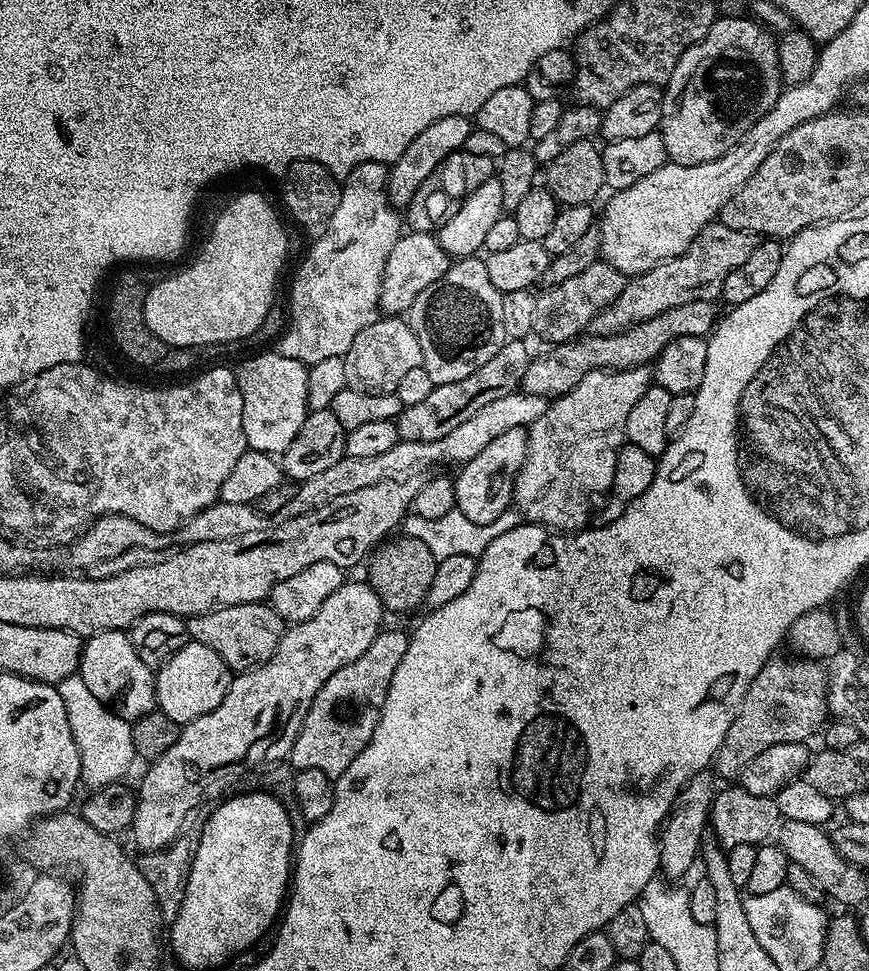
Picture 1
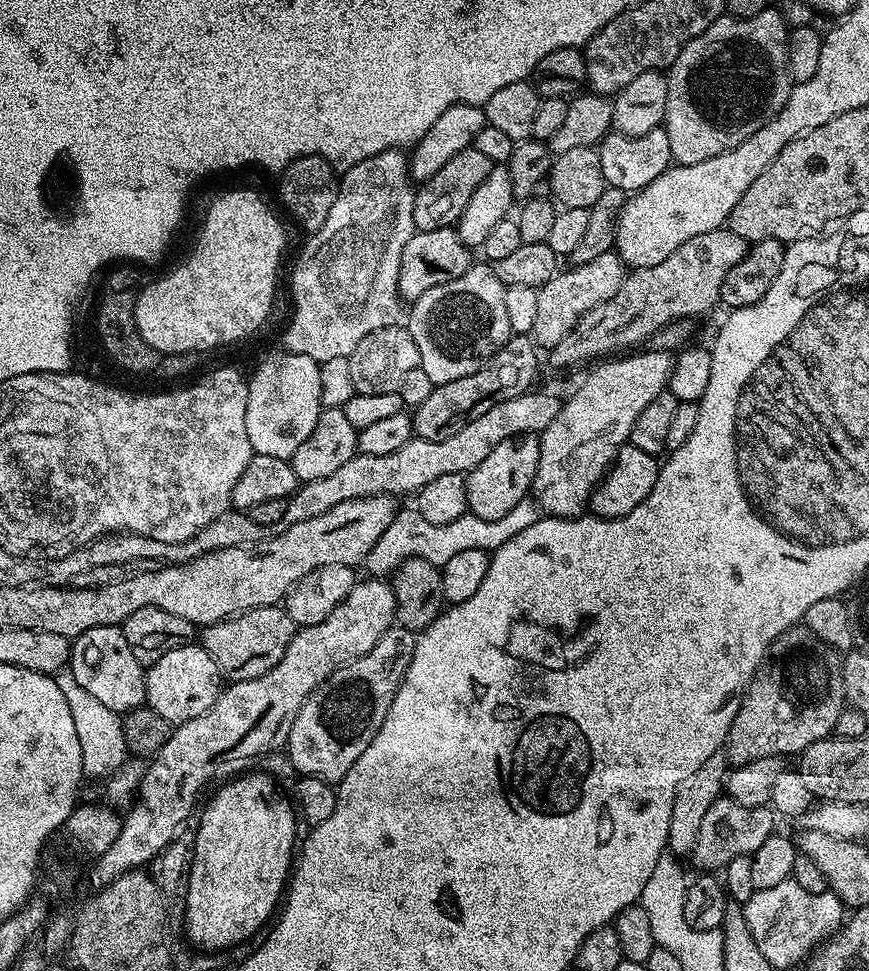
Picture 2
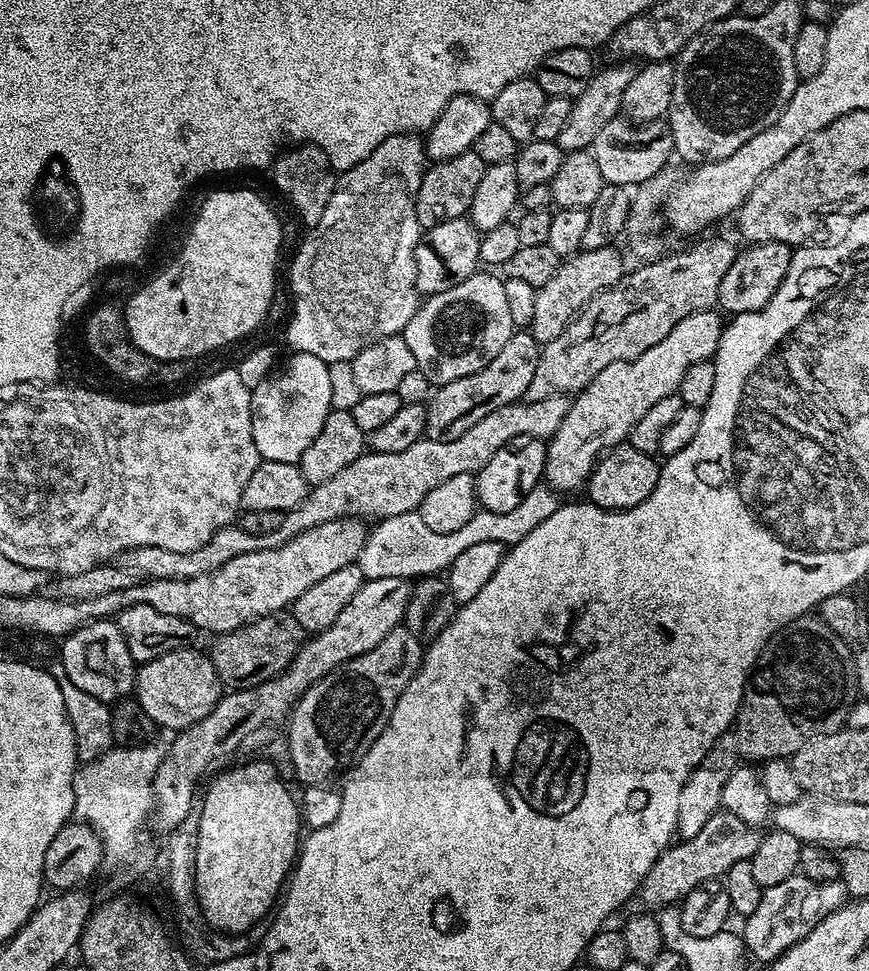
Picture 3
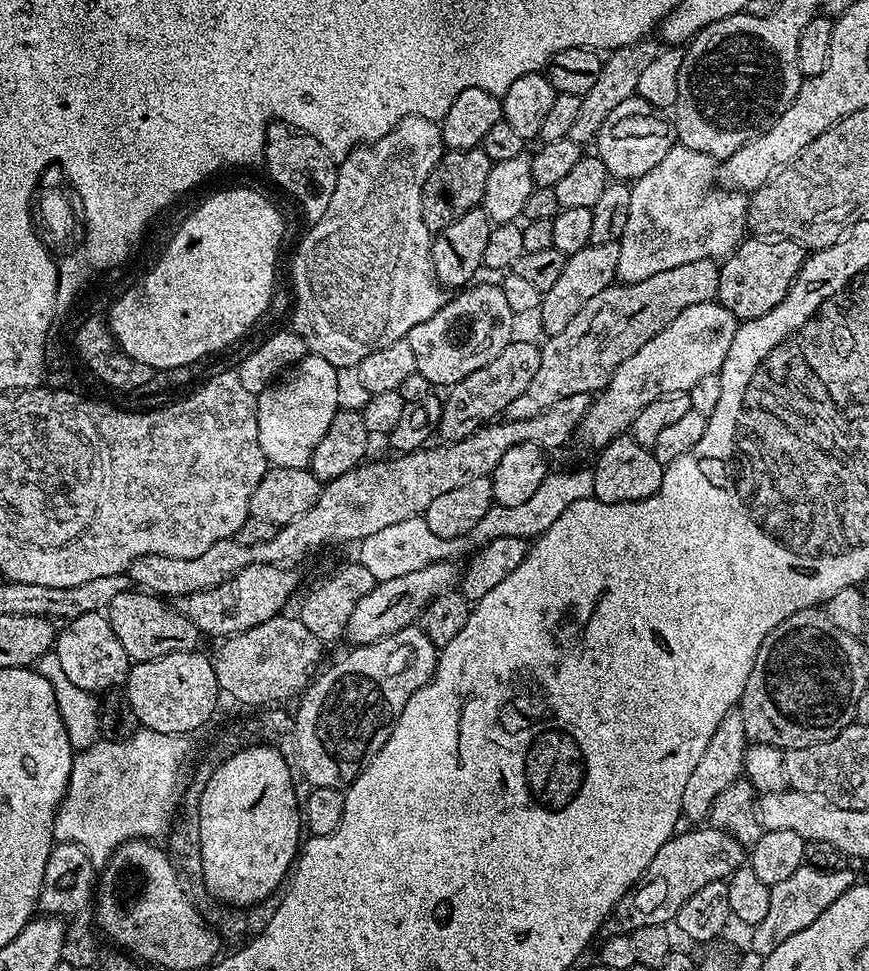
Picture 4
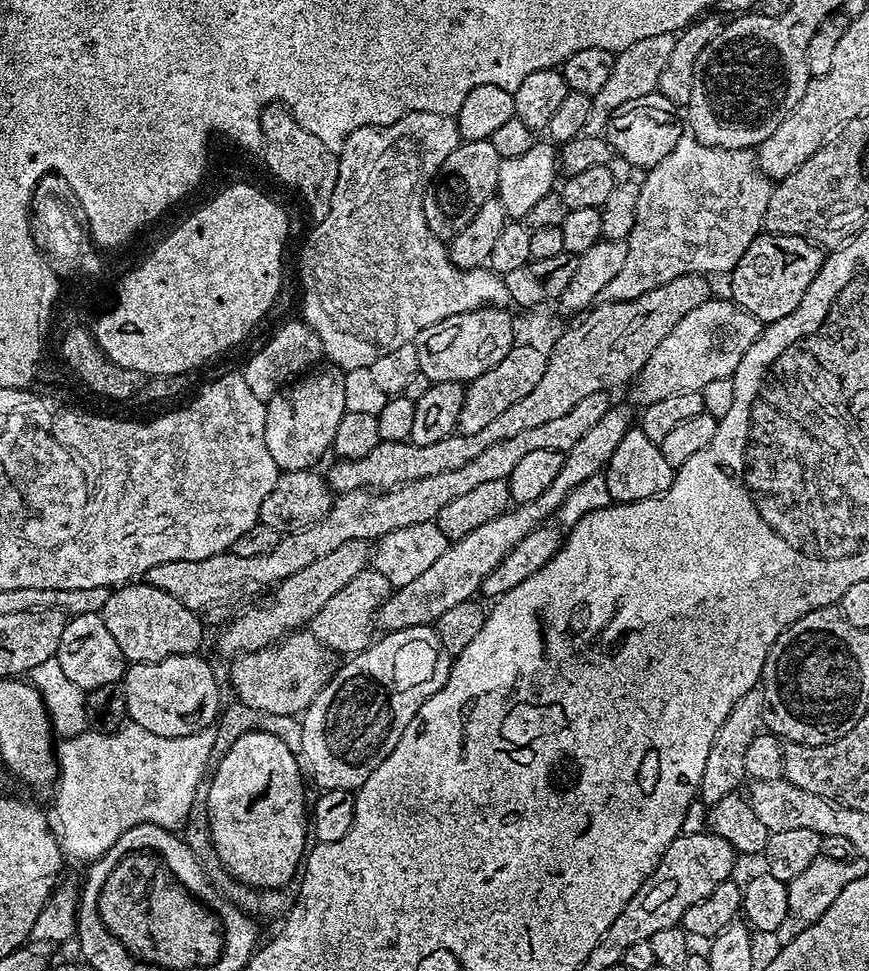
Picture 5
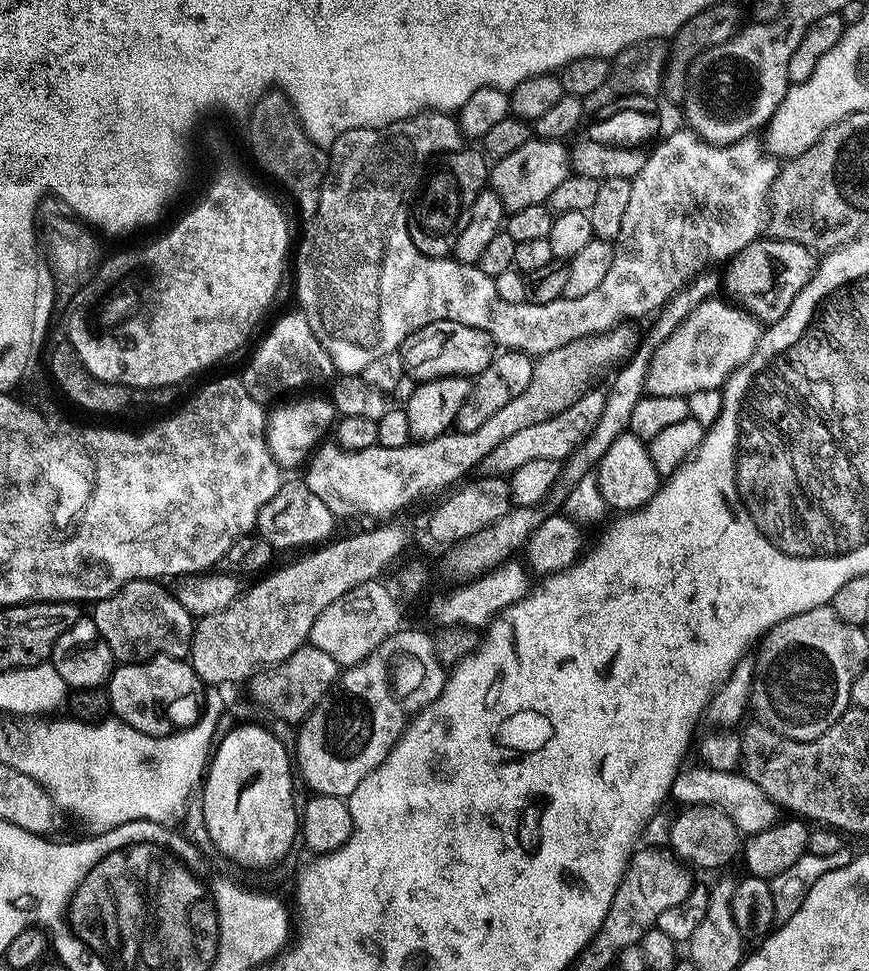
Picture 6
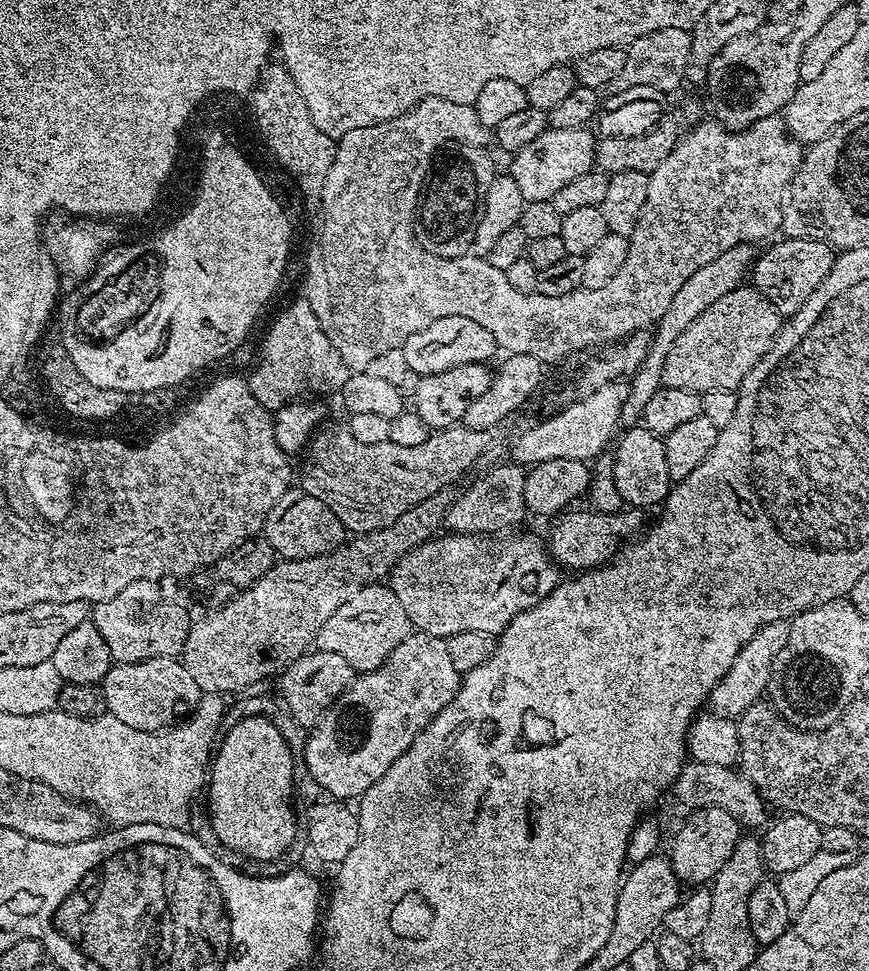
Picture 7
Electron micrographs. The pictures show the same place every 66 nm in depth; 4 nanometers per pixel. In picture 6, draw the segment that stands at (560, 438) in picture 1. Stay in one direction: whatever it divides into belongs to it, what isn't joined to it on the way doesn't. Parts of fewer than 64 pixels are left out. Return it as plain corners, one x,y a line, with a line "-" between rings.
709,298
680,323
662,342
662,346
656,348
652,360
649,362
647,391
653,396
682,396
689,397
694,392
705,392
706,390
720,390
728,383
729,377
737,368
752,357
756,344
762,335
761,325
755,316
745,312
743,308
735,303
723,304
717,298

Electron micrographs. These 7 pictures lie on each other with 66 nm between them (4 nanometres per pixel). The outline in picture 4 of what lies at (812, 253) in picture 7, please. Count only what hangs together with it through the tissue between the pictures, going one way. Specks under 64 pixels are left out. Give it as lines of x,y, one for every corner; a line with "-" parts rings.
779,238
745,239
737,244
736,251
720,264
720,281
716,291
718,303
726,310
730,310
730,314
734,314
737,321
743,322
762,318
767,312
774,310
774,306
778,306
778,302
782,302
782,298
786,298
786,294
792,289
792,283
796,280
805,259
806,249
804,245
793,240

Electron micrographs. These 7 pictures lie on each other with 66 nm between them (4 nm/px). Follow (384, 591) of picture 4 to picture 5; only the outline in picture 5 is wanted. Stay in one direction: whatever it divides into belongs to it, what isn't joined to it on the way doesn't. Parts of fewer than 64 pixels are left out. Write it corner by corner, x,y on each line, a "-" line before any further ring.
609,407
609,410
598,420
597,425
574,442
574,446
564,455
562,469
536,499
528,503
515,505
512,509
491,519
483,526
478,526
470,534
460,540
449,543
448,548
432,566
412,582
400,587
393,587
388,596
380,603
376,611
375,627
381,633
406,630
410,626
435,625
436,620
466,600
473,599
480,589
482,581
490,570
504,560
510,549
541,527
551,512
558,512
564,504
564,499
579,483
594,474
603,471
611,454
617,449
618,443
631,427
632,421
626,409

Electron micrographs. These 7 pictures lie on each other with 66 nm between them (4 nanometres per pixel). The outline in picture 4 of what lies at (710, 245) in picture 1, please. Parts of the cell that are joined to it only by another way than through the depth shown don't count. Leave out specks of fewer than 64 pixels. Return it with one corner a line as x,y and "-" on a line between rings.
699,260
698,262
686,262
686,266
674,266
674,270
662,270
642,282
626,284
623,282
614,282
602,294
594,294
578,314
562,330
562,334
557,336
548,336
543,341
540,350
540,361
538,362
538,371
534,373
534,379
530,381
530,386
506,410
506,416
509,420
529,420
538,414
545,412
547,408
553,408
557,402
563,400
570,394
595,394
600,389
608,385
608,380
612,377
612,371
630,358
630,354
638,354
654,334
658,334
682,310
690,306
707,304
717,299
716,291
720,281
720,264
714,260

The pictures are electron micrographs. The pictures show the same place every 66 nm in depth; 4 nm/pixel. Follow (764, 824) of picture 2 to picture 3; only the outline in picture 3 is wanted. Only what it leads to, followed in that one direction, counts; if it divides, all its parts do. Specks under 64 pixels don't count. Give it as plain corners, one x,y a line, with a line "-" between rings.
723,810
715,812
698,835
673,843
656,859
650,874
646,874
640,884
638,900
648,910
661,910
675,905
683,896
690,894
694,886
707,880
723,878
730,866
734,866
734,862
751,860
754,850
758,850
760,845
760,837
761,833
742,822
742,818
734,818
734,814

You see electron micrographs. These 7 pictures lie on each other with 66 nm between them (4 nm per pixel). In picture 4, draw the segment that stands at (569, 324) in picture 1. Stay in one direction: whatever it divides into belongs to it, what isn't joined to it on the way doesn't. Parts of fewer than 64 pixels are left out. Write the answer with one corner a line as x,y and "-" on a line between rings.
590,243
578,254
567,257
562,266
562,275
556,279
554,286
546,290
540,297
540,306
538,317
540,324
545,328
548,336
557,336
566,330
566,326
594,298
594,294
602,294
617,279
616,271
618,270
618,254
620,253
619,243
611,244
594,244

